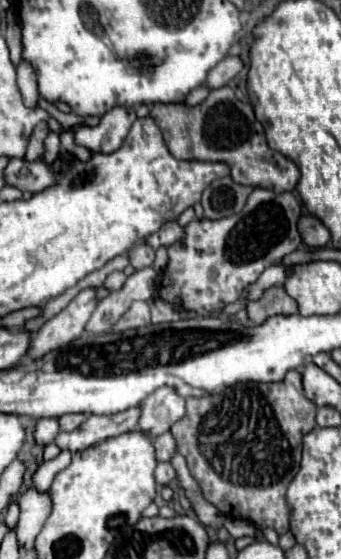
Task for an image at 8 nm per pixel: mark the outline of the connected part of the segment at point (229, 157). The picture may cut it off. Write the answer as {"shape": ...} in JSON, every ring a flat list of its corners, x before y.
{"shape":[[230,86,212,90,198,106,154,104,150,110,150,116,160,126,174,158,224,162,228,164,234,182,252,188,268,188,276,192,292,192,296,188,300,178,296,164,266,144,264,128,254,118,252,104,238,100]]}

